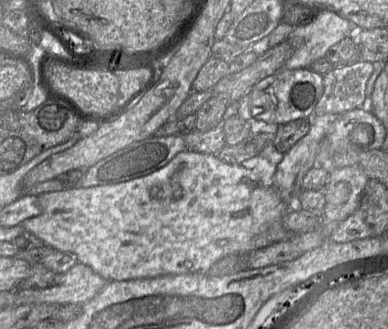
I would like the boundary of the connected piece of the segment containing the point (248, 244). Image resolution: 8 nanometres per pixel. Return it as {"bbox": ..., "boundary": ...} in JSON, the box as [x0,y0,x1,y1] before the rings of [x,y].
{"bbox":[21,150,369,281],"boundary":[[[186,150],[164,167],[140,178],[43,193],[38,196],[42,214],[21,224],[46,246],[75,254],[79,263],[89,266],[107,281],[205,272],[228,255],[249,254],[283,240],[290,240],[303,252],[320,247],[340,223],[357,210],[368,181],[369,177],[359,167],[347,166],[330,171],[318,227],[303,234],[288,235],[283,227],[283,217],[289,210],[274,187],[274,178],[273,186],[266,186],[258,174],[241,164],[226,163],[214,154]]]}

